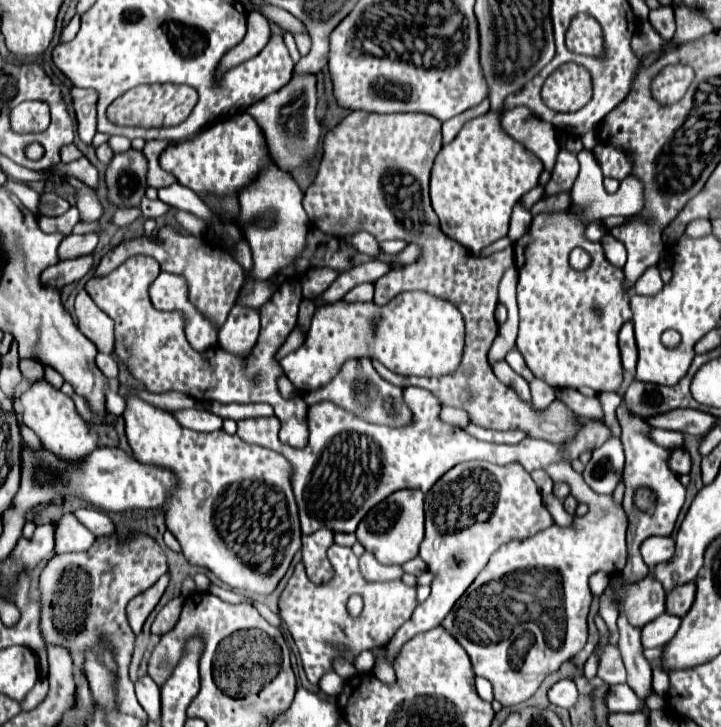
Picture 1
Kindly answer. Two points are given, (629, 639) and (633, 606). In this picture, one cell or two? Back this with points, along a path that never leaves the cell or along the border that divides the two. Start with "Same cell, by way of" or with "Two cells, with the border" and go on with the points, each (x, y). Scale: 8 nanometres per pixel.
Two cells, with the border (620, 612), (625, 612), (625, 615), (628, 617), (629, 623), (632, 624), (632, 626), (637, 626), (642, 629)

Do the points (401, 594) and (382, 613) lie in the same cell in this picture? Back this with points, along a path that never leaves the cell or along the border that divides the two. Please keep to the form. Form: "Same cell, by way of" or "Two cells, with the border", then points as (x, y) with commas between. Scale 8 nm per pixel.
Same cell, by way of (389, 604)

